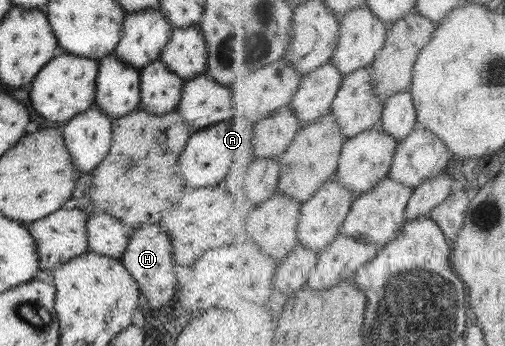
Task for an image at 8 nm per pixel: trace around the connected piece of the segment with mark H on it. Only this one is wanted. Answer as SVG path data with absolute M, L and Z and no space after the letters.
M160 223L144 224L138 230L131 233L128 244L124 249L120 264L133 276L137 282L140 295L140 308L145 311L148 316L148 308L150 312L156 310L158 306L162 306L166 300L172 298L174 288L176 288L176 278L172 268L177 268L171 260L171 238L168 233L160 228Z

